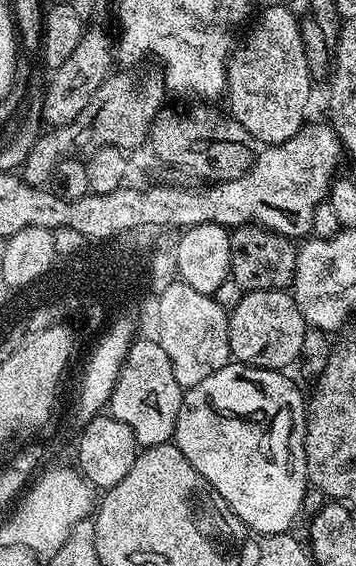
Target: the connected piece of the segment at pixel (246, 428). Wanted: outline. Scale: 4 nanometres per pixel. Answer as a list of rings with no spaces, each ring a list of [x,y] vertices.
[[[231,364],[220,368],[220,372],[212,372],[212,376],[208,376],[208,380],[200,380],[200,384],[189,387],[183,393],[180,416],[176,420],[172,439],[174,445],[180,448],[180,452],[184,452],[184,456],[192,464],[192,468],[196,468],[196,472],[200,472],[200,476],[204,476],[204,480],[208,480],[208,484],[212,484],[212,488],[216,492],[220,492],[220,496],[229,504],[232,512],[236,512],[236,516],[240,516],[240,520],[244,520],[246,526],[259,534],[287,533],[291,529],[290,525],[293,524],[294,517],[301,512],[302,501],[306,498],[306,490],[308,491],[306,480],[306,411],[308,402],[304,394],[302,398],[297,384],[292,379],[285,378],[286,376],[285,373],[276,370],[262,370],[259,366],[243,366],[241,364]]]

